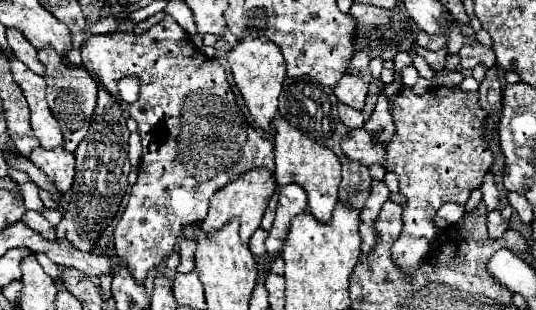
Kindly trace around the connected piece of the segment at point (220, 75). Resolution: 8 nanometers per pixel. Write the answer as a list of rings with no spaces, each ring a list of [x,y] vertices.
[[[166,16],[162,22],[150,26],[144,34],[92,34],[82,46],[82,66],[110,94],[118,94],[116,84],[122,76],[138,76],[142,80],[140,98],[134,104],[126,104],[122,100],[118,102],[122,110],[128,110],[138,122],[144,152],[138,168],[138,182],[132,186],[128,206],[114,230],[114,248],[118,250],[118,258],[126,262],[136,284],[142,286],[146,274],[158,268],[158,264],[172,254],[184,226],[206,218],[210,200],[220,188],[254,168],[268,168],[270,172],[276,170],[274,146],[242,116],[220,62],[216,58],[206,58],[172,16]]]

